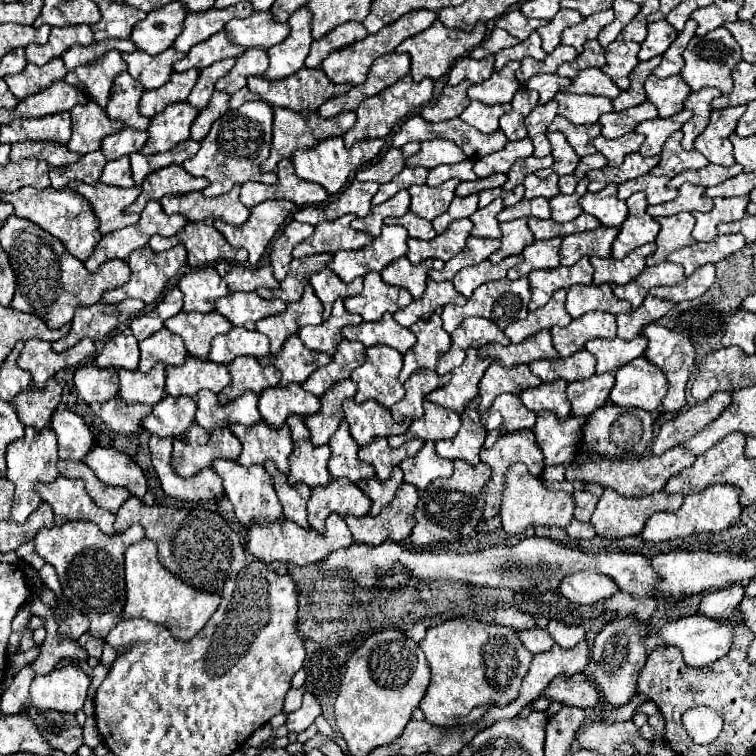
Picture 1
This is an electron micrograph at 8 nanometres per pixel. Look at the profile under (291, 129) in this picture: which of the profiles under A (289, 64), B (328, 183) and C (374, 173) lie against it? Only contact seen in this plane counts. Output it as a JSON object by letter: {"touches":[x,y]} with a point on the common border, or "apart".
{"A":"apart","B":{"touches":[315,144]},"C":"apart"}

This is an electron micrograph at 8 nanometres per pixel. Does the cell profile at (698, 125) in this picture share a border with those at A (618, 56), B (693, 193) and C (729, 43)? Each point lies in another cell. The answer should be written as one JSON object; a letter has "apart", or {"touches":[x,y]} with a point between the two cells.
{"A":"apart","B":"apart","C":{"touches":[708,86]}}

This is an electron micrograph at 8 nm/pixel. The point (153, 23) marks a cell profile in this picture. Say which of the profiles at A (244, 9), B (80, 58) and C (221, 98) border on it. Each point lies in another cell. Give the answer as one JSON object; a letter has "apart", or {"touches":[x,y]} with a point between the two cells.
{"A":{"touches":[182,29]},"B":{"touches":[133,42]},"C":"apart"}

